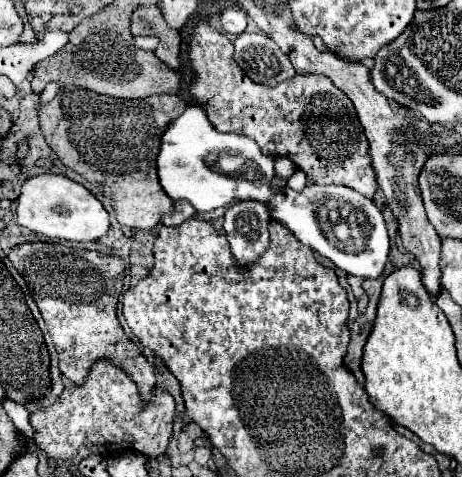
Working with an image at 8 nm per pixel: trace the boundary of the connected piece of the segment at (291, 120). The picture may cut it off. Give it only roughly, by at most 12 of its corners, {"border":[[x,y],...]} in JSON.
{"border":[[199,19],[193,101],[217,131],[315,183],[377,189],[355,107],[329,77],[253,83]]}

